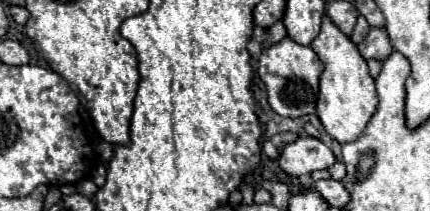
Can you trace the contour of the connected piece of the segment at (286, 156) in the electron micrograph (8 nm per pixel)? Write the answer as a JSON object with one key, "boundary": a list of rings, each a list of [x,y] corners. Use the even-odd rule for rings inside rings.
{"boundary":[[[299,136],[281,150],[279,166],[289,176],[305,176],[313,170],[329,168],[335,162],[333,152],[313,136]]]}

